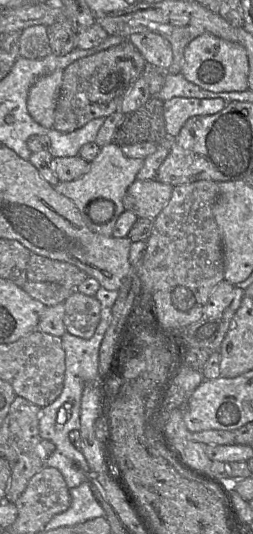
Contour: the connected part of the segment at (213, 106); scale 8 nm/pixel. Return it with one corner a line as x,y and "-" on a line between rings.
173,97
164,102
164,119
166,132
175,138
185,122
193,116
213,115
226,106
221,98
198,99

